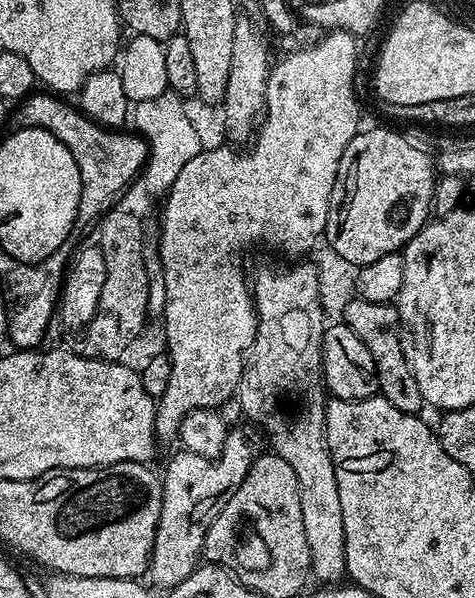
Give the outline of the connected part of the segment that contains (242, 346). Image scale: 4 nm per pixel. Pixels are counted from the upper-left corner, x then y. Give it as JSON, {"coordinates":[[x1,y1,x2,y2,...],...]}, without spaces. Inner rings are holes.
{"coordinates":[[331,31,328,32,321,39,319,43,311,48,296,48,295,53,291,53,288,57,283,57,274,62,271,67,271,74,267,77,267,86,265,87,265,95,267,96,267,104,265,106,265,120,258,126,257,132,254,134,253,140,250,142,249,148,251,150,248,153,238,153,238,148,227,147,231,149,211,149,211,147,204,148,202,153,193,155,193,159,189,159,189,163,185,163,185,168,177,175,177,179,173,183,173,187,166,194,165,200,167,202,163,205,163,222,159,225,159,242,157,242,157,248,159,251,161,264,165,271,165,307,162,314,161,324,163,326,164,335,166,337,166,348,165,352,167,358,171,360,171,370,169,371,169,387,165,387,165,391,159,398,157,398,157,408,155,411,155,435,156,438,163,439,163,437,171,437,171,439,178,438,179,428,183,422,183,417,189,415,189,411,194,409,219,409,223,407,223,404,227,400,234,398,239,391,239,380,241,379,241,371,243,370,243,363,245,360,245,355,251,352,251,344,255,338,255,332,257,331,257,315,255,314,255,303,253,300,253,294,249,288,249,277,243,274,243,256,247,253,247,248,250,245,276,245,283,253,288,253,291,256,291,259,299,259,302,253,305,255,310,254,314,247,314,244,317,242,317,237,323,234,326,234,327,231,327,216,329,215,329,203,331,202,331,196,333,195,333,183,337,179,337,167,341,163,341,155,345,151,345,147,349,147,349,143,354,139,355,134,360,132,361,124,359,125,359,105,361,105,360,98,355,95,355,71,357,68,357,62,355,60,359,57,359,49,355,46,355,41,357,41,356,34,354,33,345,33,342,31]]}

